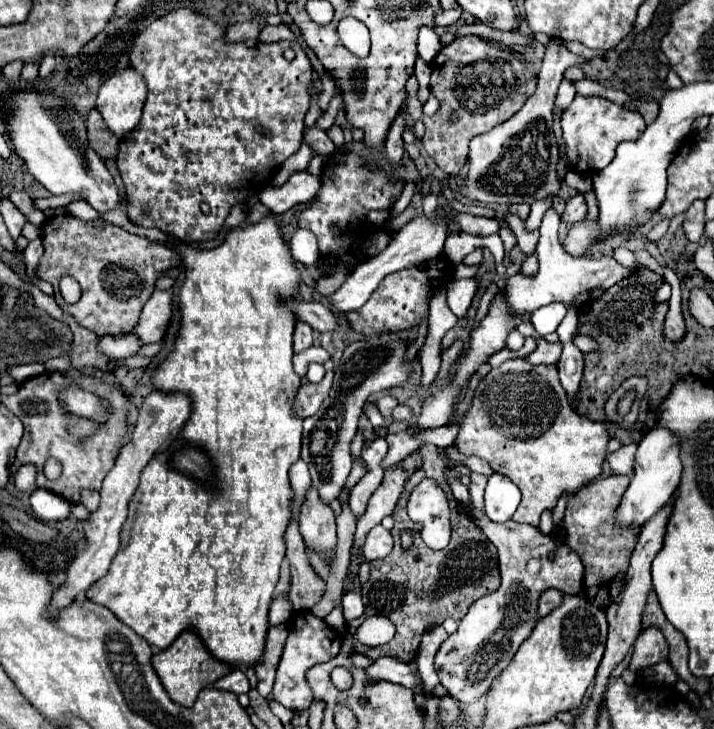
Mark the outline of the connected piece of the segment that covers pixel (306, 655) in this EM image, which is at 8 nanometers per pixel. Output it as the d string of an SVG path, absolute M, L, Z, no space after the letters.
M310 612L296 614L292 618L290 634L288 634L284 654L282 654L282 660L280 660L280 666L278 666L276 684L274 684L274 692L272 692L274 700L280 702L282 706L294 710L294 712L306 710L314 700L312 690L310 690L310 686L306 682L308 668L312 668L314 664L332 660L338 654L338 650L340 650L340 636L338 636L336 630L332 630L324 620L312 616Z

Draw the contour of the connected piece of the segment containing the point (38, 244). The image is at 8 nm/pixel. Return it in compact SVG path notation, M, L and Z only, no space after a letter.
M40 238L32 240L32 242L28 244L28 248L24 250L24 258L26 258L26 274L28 274L30 278L36 276L36 266L38 266L38 260L40 260L42 252L44 252L44 246L42 246L42 240L40 240Z

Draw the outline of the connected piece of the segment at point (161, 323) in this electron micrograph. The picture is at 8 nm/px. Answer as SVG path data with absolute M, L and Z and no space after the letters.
M156 288L142 310L142 318L134 334L144 344L160 342L170 326L170 320L172 320L172 292Z

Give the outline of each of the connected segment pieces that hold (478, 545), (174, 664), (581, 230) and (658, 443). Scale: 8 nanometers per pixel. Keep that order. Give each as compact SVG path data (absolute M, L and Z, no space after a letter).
M422 444L418 454L422 456L422 468L418 472L414 472L418 478L434 478L442 488L444 492L448 494L448 502L450 502L450 510L452 510L452 540L450 544L444 548L444 550L430 550L422 538L418 534L414 534L414 546L410 550L402 550L400 546L400 532L404 528L410 528L410 518L406 514L406 502L408 502L408 496L410 496L410 486L414 486L414 474L408 478L406 482L406 490L402 492L402 498L398 500L396 504L396 510L394 510L394 528L392 528L392 538L394 538L394 550L384 558L384 560L374 560L372 562L372 574L370 574L370 580L362 586L362 600L364 600L364 618L368 616L386 616L394 622L396 626L396 636L394 636L394 642L388 642L384 646L378 646L378 648L372 648L372 650L364 650L360 648L360 652L364 652L368 658L380 658L380 656L394 656L394 658L400 658L402 662L412 662L416 660L416 654L418 654L418 648L420 648L420 638L422 634L430 628L430 626L436 626L436 624L442 624L446 618L454 618L454 620L462 620L464 614L468 612L470 604L476 602L478 598L486 596L486 594L492 594L494 590L498 590L500 586L500 570L498 570L498 554L496 554L496 546L486 538L486 534L482 534L482 530L478 526L474 526L470 522L470 514L466 508L462 508L456 498L452 496L452 490L446 482L446 468L448 468L448 462L444 456L440 456L438 448L434 444Z
M182 632L174 644L158 654L152 656L152 666L162 682L162 686L166 688L166 692L170 694L170 698L180 704L180 706L192 706L196 702L198 692L204 686L214 684L218 678L226 676L232 668L226 666L224 662L218 662L216 658L212 658L206 650L206 646L202 644L202 640L194 634L194 632Z
M582 220L582 222L578 222L578 224L572 224L572 228L570 228L568 236L564 238L562 246L564 246L564 250L566 250L570 256L580 258L580 256L584 256L584 254L588 252L588 248L594 246L596 242L600 242L600 240L598 240L598 222L596 222L596 220L590 220L590 222Z
M666 428L650 430L638 444L634 476L622 498L622 504L618 506L618 512L616 512L618 524L620 526L628 526L628 524L644 526L652 514L656 514L662 506L666 506L670 502L672 494L676 492L676 488L680 484L680 474L682 474L682 460L680 460L678 436L670 434L670 430L666 430Z

